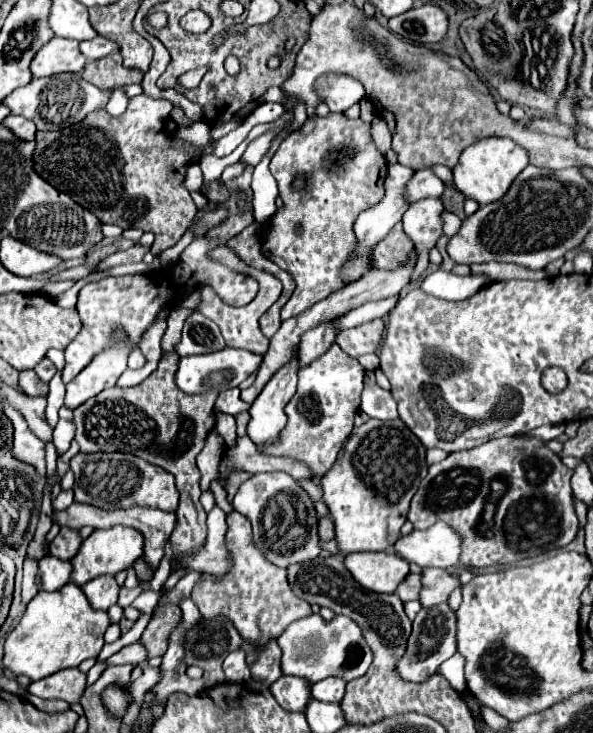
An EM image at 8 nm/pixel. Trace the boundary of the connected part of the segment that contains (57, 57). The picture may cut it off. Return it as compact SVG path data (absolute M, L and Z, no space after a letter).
M53 37L31 61L33 77L49 77L57 73L77 73L83 69L87 59L79 51L79 43L73 39Z

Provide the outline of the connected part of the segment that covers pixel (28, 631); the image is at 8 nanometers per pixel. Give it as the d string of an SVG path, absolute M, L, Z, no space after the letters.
M73 583L53 593L39 591L27 603L17 627L7 635L3 665L15 675L27 675L31 681L39 681L67 667L79 667L81 661L99 655L109 625L107 613L91 609L83 591Z

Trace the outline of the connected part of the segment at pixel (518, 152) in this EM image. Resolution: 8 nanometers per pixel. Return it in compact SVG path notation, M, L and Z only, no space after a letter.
M487 137L471 147L467 147L459 159L459 165L453 169L455 185L465 195L475 199L479 205L489 205L493 201L499 201L515 177L529 165L529 153L519 147L509 137Z

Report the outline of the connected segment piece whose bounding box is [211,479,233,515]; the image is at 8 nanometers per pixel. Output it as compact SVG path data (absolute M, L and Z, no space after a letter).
M217 479L211 483L211 491L214 494L217 505L219 505L227 515L231 513L233 506L227 501L226 492Z

